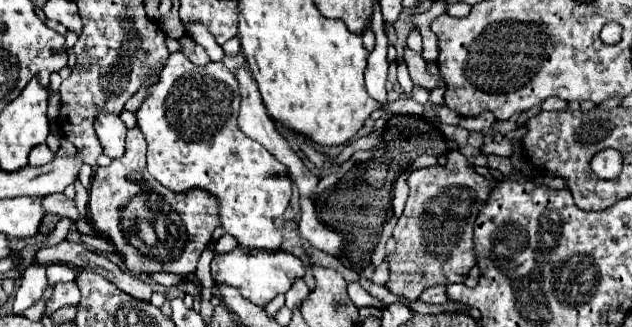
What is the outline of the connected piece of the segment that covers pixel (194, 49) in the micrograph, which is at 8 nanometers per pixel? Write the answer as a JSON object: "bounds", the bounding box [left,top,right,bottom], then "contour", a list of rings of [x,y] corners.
{"bounds":[180,37,210,65],"contour":[[[180,37],[180,45],[182,45],[182,53],[192,61],[192,63],[196,63],[196,65],[206,65],[210,59],[208,59],[208,55],[206,55],[206,51],[196,43],[196,41],[192,41],[190,37]]]}

